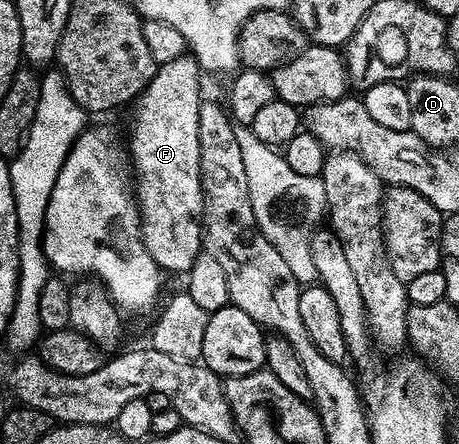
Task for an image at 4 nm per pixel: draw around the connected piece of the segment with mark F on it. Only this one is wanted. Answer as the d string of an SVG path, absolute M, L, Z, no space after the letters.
M185 53L170 62L162 62L157 67L155 76L147 84L147 88L135 100L133 123L129 126L129 154L133 157L133 166L137 169L137 186L135 182L135 197L141 211L141 235L145 238L145 247L162 271L170 270L173 274L188 275L191 264L203 252L203 223L205 220L205 190L201 186L201 161L199 160L199 108L203 101L201 95L201 77L203 71L192 53Z

